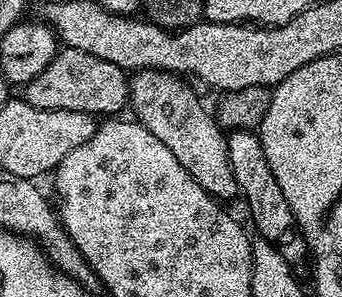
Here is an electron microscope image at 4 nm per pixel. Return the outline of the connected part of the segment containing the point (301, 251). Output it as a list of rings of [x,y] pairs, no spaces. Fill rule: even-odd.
[[[232,130],[227,133],[228,137],[228,157],[230,166],[234,170],[234,178],[240,187],[239,195],[244,196],[248,203],[248,212],[252,215],[252,224],[256,227],[254,230],[256,236],[266,238],[276,247],[278,254],[286,258],[286,262],[293,266],[299,266],[304,259],[309,259],[310,253],[308,243],[304,240],[304,234],[296,225],[294,210],[290,210],[290,202],[282,195],[282,186],[278,186],[278,178],[274,178],[274,170],[270,170],[270,162],[266,162],[266,150],[262,150],[262,142],[259,135],[252,130]]]

